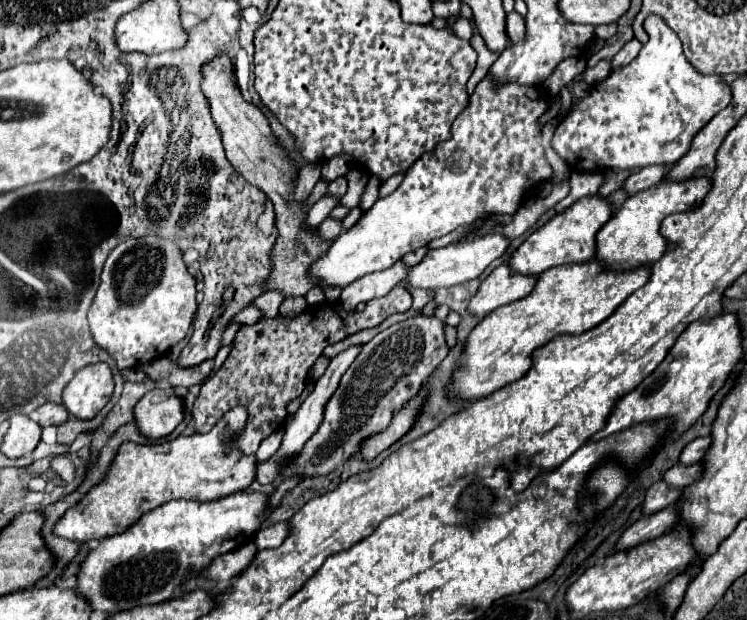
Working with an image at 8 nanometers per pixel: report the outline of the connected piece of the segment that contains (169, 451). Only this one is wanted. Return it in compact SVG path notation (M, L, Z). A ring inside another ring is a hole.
M245 408L229 410L209 434L179 436L172 442L143 446L127 442L119 446L115 464L107 470L103 484L97 484L83 496L83 500L71 506L63 518L53 526L53 534L71 542L91 542L105 536L123 532L135 520L139 520L151 508L157 508L169 500L199 500L211 502L239 490L245 490L255 480L255 456L247 456L235 450L229 442L229 434L235 436L247 420Z

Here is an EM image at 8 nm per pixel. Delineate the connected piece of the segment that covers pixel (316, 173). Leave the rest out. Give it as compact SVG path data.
M317 163L306 164L299 172L294 188L296 202L303 201L312 193L315 184L321 179L321 165Z

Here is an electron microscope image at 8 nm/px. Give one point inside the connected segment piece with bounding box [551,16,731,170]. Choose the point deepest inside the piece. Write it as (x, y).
(645, 114)

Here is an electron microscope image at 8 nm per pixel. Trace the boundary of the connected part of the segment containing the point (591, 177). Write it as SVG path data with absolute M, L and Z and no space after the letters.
M571 172L571 178L569 178L571 190L561 202L555 204L555 212L563 212L569 206L573 206L577 200L597 194L603 182L605 182L605 176L601 172Z

